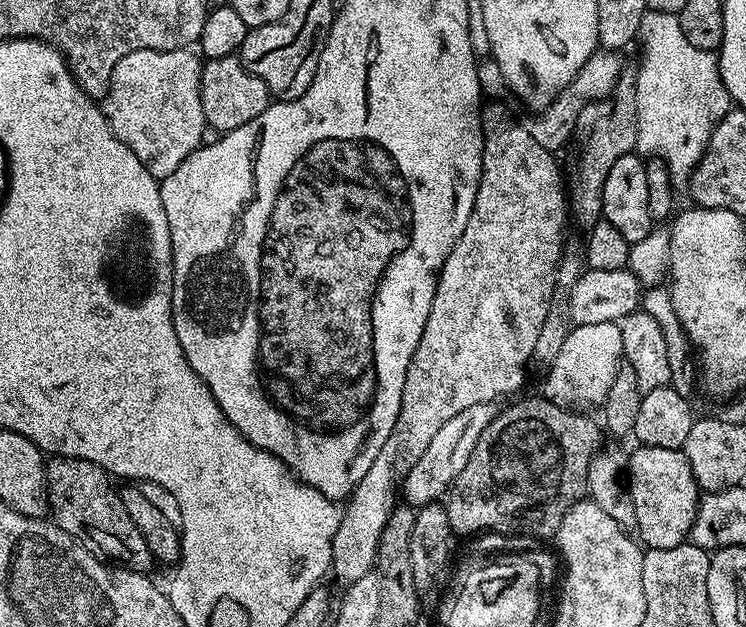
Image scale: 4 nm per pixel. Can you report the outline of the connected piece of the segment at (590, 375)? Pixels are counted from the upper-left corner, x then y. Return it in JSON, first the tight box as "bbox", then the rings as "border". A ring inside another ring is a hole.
{"bbox":[543,323,624,410],"border":[[[617,323],[575,325],[568,333],[562,348],[552,365],[547,369],[543,395],[554,401],[560,408],[569,410],[588,410],[590,406],[603,405],[610,386],[613,385],[617,371],[622,367],[624,351],[622,350],[621,330]]]}

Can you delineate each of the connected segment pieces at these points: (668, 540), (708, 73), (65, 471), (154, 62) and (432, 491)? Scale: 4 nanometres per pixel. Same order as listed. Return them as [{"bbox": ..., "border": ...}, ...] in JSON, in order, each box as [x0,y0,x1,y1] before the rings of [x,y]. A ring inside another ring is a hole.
[{"bbox":[626,445,698,550],"border":[[[648,445],[634,448],[626,460],[626,487],[634,502],[635,531],[648,548],[670,550],[689,539],[698,503],[695,476],[683,451]]]},{"bbox":[636,11,730,171],"border":[[[645,11],[638,37],[638,45],[644,53],[640,56],[636,73],[636,101],[638,102],[638,138],[636,152],[644,158],[659,158],[671,171],[680,164],[680,168],[688,168],[688,164],[696,164],[704,147],[712,136],[712,129],[730,110],[728,91],[720,77],[720,61],[716,52],[698,50],[698,46],[690,46],[686,42],[686,34],[682,34],[680,17],[675,12]],[[680,140],[688,144],[688,152],[680,152]]]},{"bbox":[44,456,154,573],"border":[[[52,456],[44,470],[44,483],[48,490],[51,519],[66,534],[73,536],[77,544],[84,545],[90,555],[105,562],[126,562],[132,572],[147,573],[148,567],[153,567],[154,561],[146,546],[146,538],[142,538],[142,534],[138,534],[138,526],[130,522],[130,514],[126,514],[126,506],[122,506],[119,491],[115,487],[112,489],[113,481],[98,465],[78,458]]]},{"bbox":[102,47,206,181],"border":[[[191,47],[159,52],[156,49],[134,50],[126,54],[110,78],[108,92],[102,97],[102,111],[112,127],[112,133],[150,170],[157,181],[165,180],[205,139],[206,125],[200,97],[200,70],[202,60]]]},{"bbox":[400,401,499,508],"border":[[[492,401],[490,403],[478,403],[462,410],[456,417],[450,418],[437,431],[430,440],[422,457],[414,464],[410,473],[406,476],[400,487],[403,501],[411,507],[421,508],[427,504],[435,503],[441,499],[451,488],[454,478],[462,472],[466,466],[467,459],[473,453],[482,430],[494,420],[499,412],[499,405]]]}]

